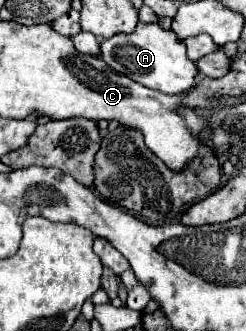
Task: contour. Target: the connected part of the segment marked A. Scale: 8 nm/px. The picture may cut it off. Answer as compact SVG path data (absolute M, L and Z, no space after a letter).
M138 22L136 30L130 34L114 34L100 42L100 56L102 60L114 68L116 72L144 84L148 88L156 88L166 94L180 94L194 86L196 66L186 56L186 48L172 30L164 30L160 24L146 24Z

